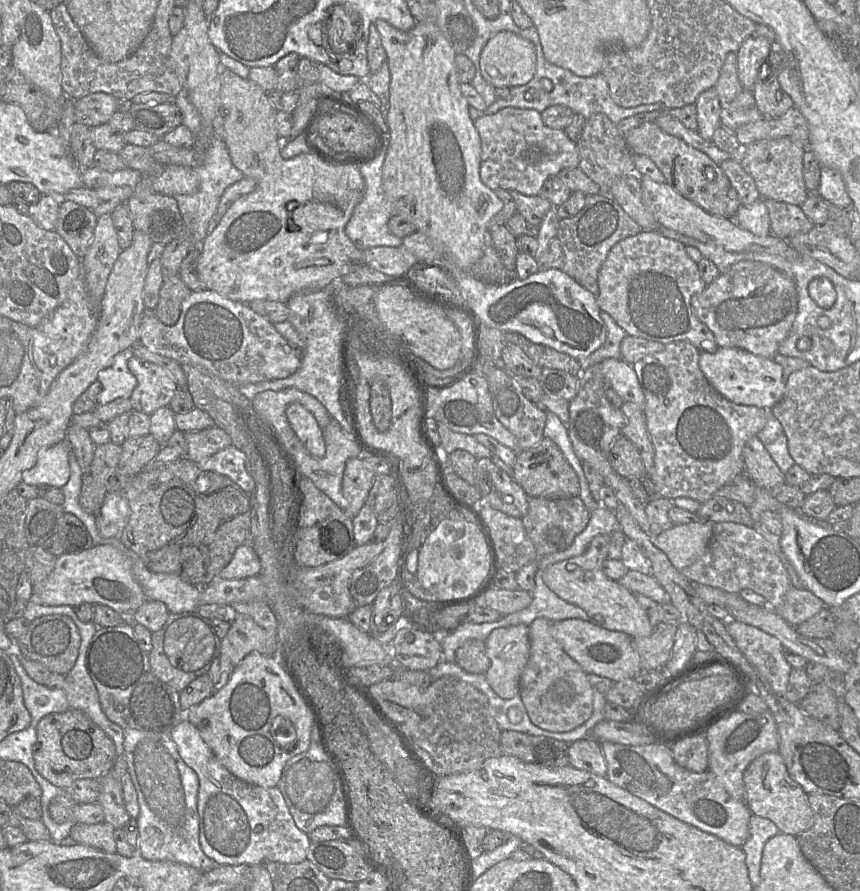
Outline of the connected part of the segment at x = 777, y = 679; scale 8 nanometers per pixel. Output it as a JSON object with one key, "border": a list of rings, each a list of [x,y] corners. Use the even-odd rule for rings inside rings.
{"border":[[[734,621],[726,627],[750,665],[776,694],[784,697],[792,667],[783,655],[784,647],[781,642],[742,622]]]}

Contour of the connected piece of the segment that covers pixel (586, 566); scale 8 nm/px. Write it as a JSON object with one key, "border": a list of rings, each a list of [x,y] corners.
{"border":[[[610,535],[594,537],[583,554],[549,565],[543,572],[545,584],[561,599],[582,608],[591,623],[602,628],[624,632],[632,638],[650,636],[654,626],[648,615],[627,588],[608,578],[603,571]]]}

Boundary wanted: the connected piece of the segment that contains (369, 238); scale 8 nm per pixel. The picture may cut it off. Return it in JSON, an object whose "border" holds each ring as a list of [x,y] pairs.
{"border":[[[389,130],[383,133],[383,143],[378,154],[360,165],[359,171],[365,181],[365,194],[362,200],[355,206],[352,216],[345,227],[345,232],[355,247],[361,251],[378,247],[399,247],[403,239],[393,235],[388,228],[388,221],[392,217],[392,204],[390,203],[382,184],[382,167],[390,143]]]}

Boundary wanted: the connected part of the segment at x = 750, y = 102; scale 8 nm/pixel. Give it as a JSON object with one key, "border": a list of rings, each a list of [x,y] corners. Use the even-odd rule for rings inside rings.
{"border":[[[743,90],[731,103],[723,106],[720,112],[721,126],[735,132],[741,125],[762,119],[751,91]]]}

